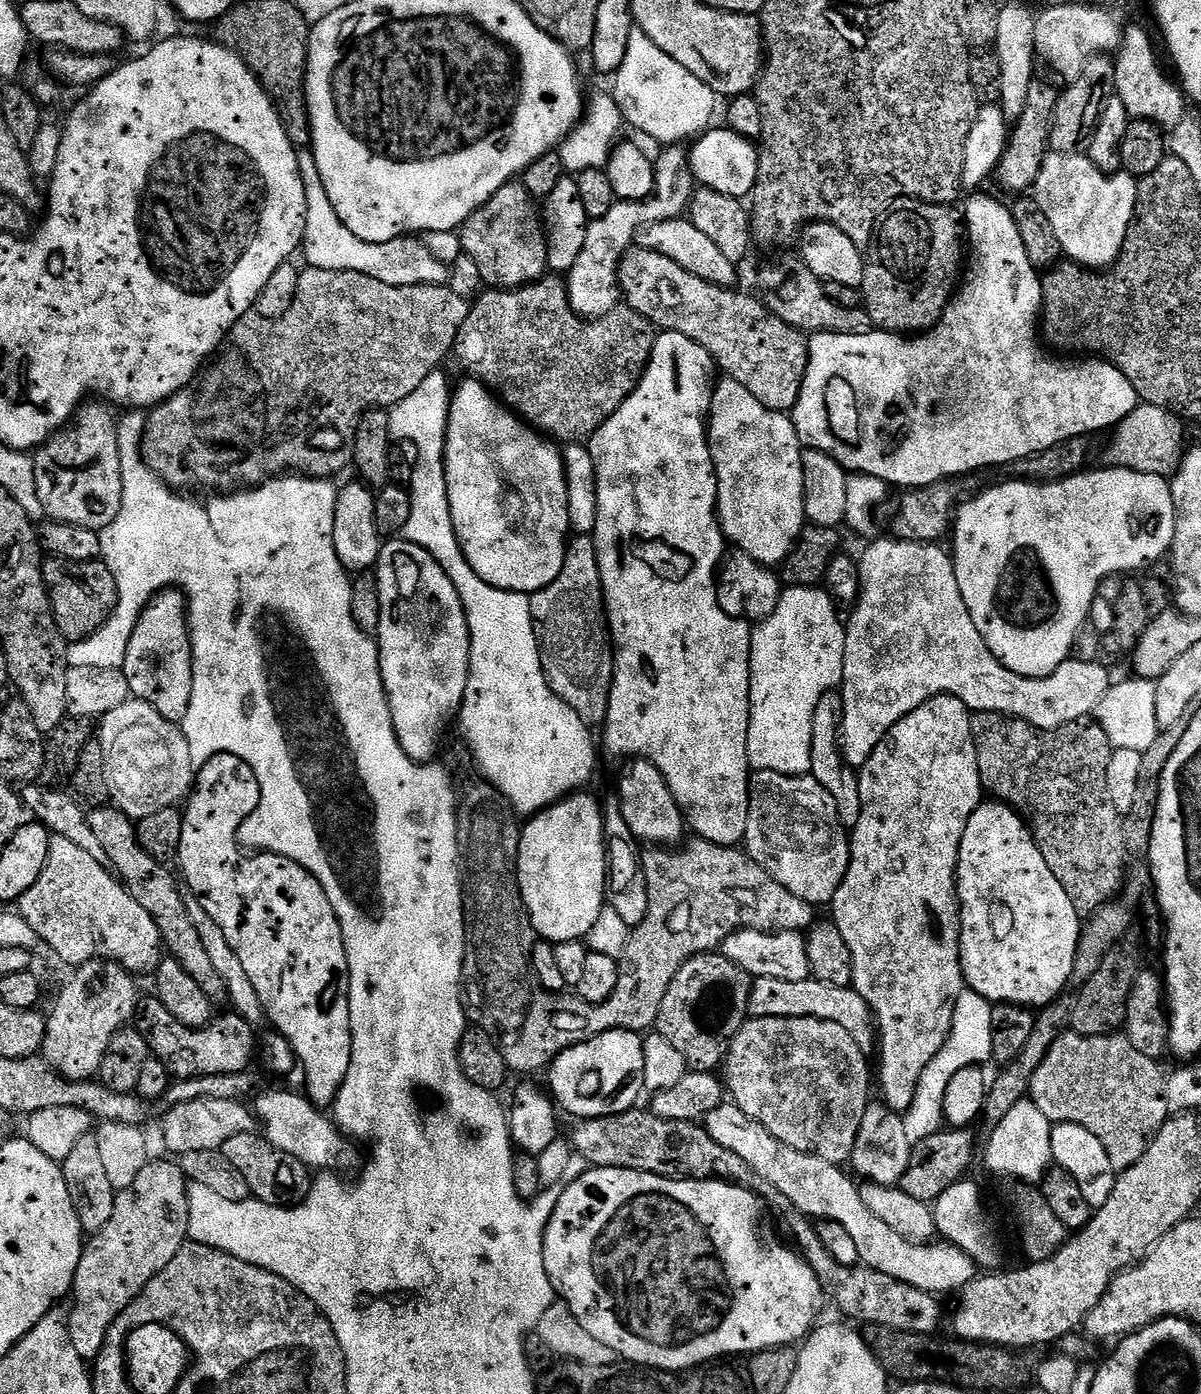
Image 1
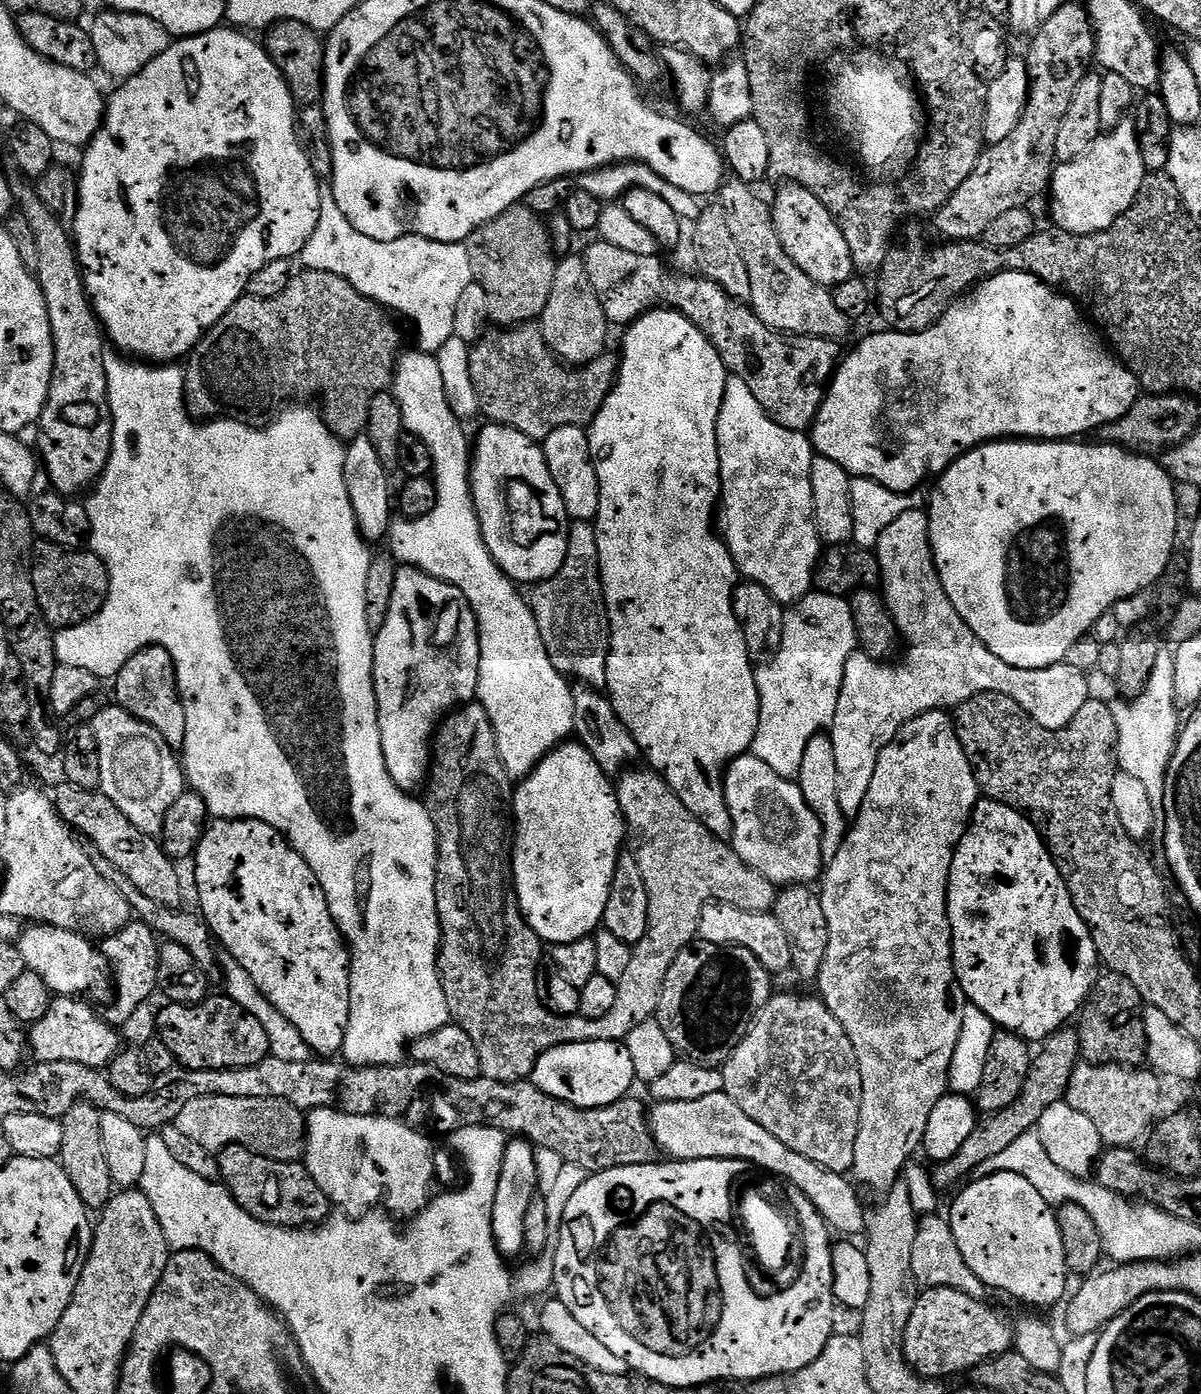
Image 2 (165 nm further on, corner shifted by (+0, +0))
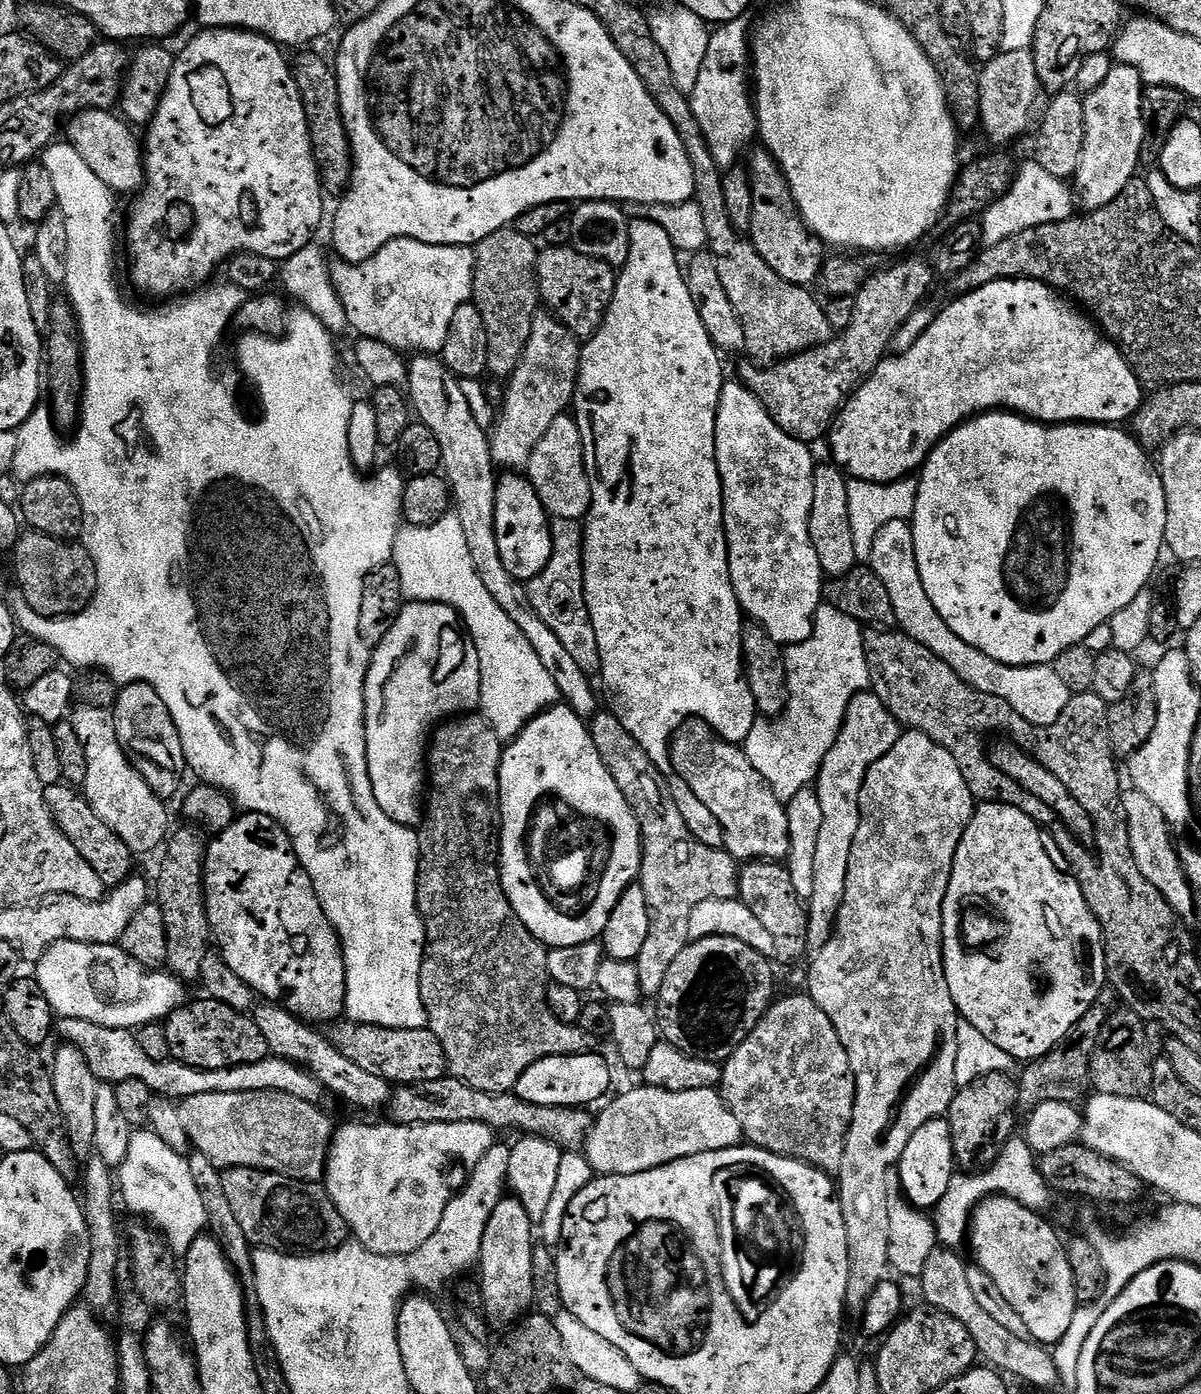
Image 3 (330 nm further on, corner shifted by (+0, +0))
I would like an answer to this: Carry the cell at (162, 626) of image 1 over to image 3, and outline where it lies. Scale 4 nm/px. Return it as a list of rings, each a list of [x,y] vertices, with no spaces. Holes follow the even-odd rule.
[[[125,684],[117,691],[116,703],[111,709],[116,723],[116,737],[128,760],[138,770],[154,794],[168,802],[180,788],[180,771],[185,771],[184,751],[174,718],[166,710],[166,702],[158,698],[154,686]]]

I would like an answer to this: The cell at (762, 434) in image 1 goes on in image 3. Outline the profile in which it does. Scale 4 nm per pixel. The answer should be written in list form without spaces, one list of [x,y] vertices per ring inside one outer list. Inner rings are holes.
[[[726,382],[722,386],[722,394],[716,411],[716,461],[718,474],[722,478],[722,498],[724,499],[724,533],[728,543],[728,561],[730,562],[730,578],[734,586],[734,594],[740,603],[740,610],[753,625],[762,631],[778,645],[801,644],[810,638],[812,624],[816,621],[816,612],[822,603],[822,593],[826,587],[826,577],[818,562],[818,554],[814,551],[814,542],[810,542],[810,506],[814,506],[814,470],[817,461],[812,460],[812,448],[801,440],[795,440],[790,434],[783,432],[770,418],[762,402],[743,383]]]

